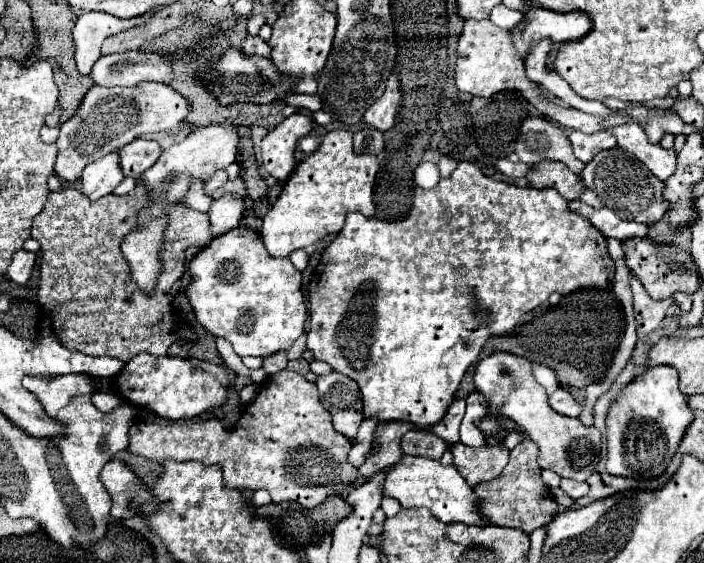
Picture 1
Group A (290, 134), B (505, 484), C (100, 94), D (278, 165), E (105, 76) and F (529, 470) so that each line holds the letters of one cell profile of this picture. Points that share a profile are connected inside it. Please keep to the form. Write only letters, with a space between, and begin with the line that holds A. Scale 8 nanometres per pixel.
A D
B F
C
E

